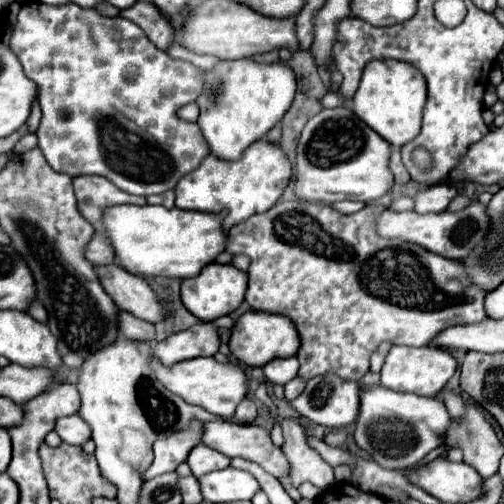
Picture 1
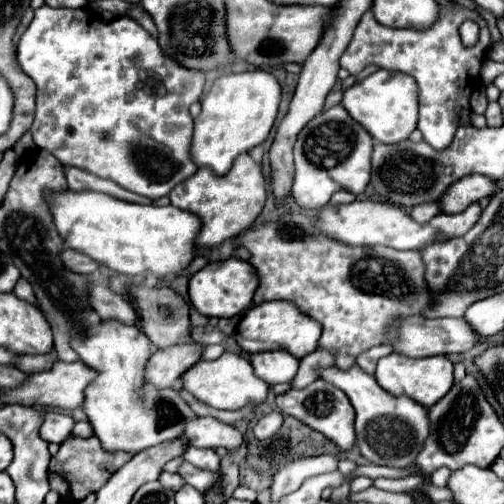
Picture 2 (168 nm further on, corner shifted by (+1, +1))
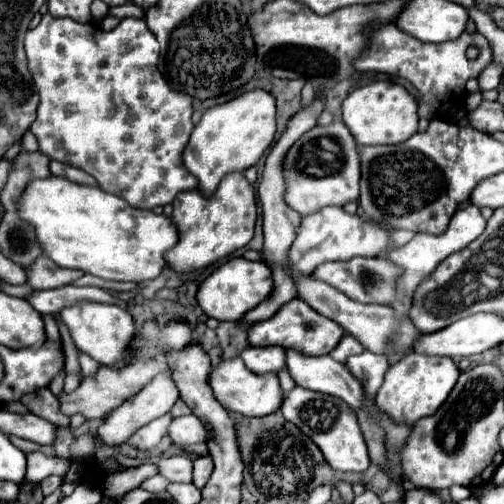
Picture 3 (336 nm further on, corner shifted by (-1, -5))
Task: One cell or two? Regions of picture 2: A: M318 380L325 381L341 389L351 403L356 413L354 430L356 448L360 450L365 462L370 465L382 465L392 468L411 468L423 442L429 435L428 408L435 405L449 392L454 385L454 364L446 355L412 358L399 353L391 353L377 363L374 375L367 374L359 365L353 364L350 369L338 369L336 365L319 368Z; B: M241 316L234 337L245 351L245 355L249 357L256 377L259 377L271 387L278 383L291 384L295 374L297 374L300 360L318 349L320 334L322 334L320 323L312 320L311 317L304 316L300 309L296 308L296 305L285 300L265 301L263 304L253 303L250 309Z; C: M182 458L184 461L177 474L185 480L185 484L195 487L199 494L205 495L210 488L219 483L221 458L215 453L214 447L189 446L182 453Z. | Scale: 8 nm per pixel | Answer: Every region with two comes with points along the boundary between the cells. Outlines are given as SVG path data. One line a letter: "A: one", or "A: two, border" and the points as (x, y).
A: two, border (374, 375), (376, 382), (388, 392), (395, 396), (409, 396), (427, 408)
B: two, border (248, 356), (252, 352), (284, 349), (300, 359)
C: two, border (184, 461), (186, 460), (198, 468), (218, 472)

